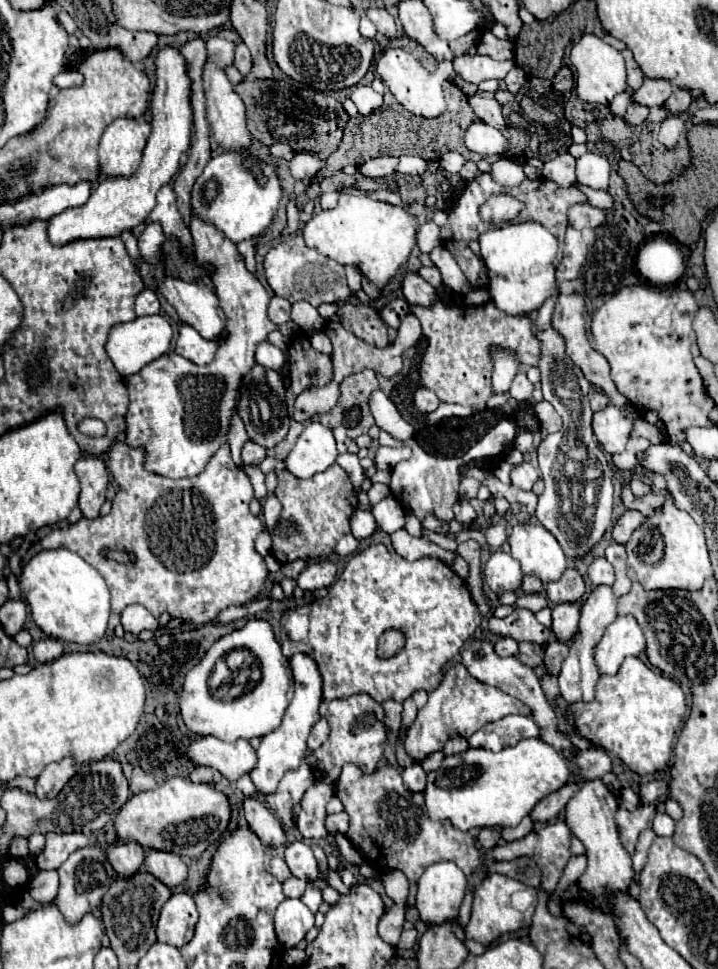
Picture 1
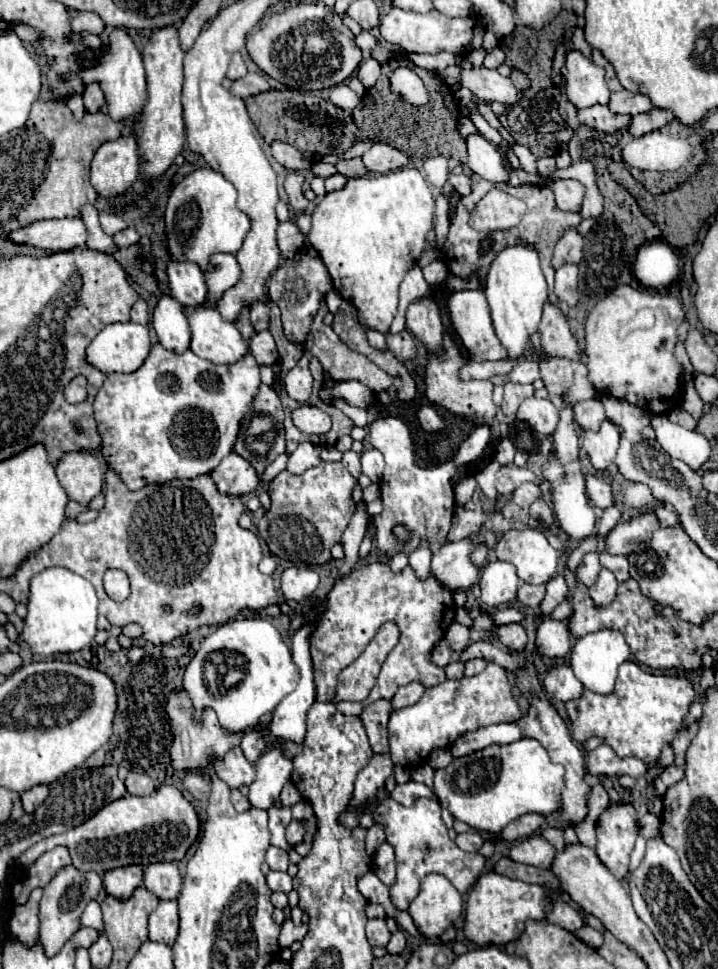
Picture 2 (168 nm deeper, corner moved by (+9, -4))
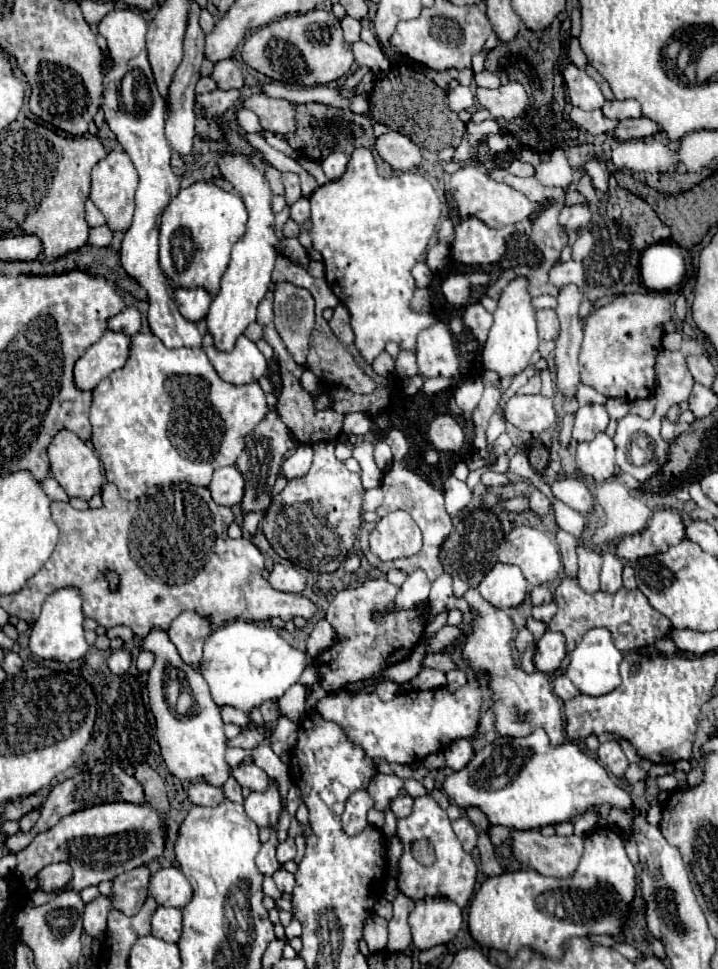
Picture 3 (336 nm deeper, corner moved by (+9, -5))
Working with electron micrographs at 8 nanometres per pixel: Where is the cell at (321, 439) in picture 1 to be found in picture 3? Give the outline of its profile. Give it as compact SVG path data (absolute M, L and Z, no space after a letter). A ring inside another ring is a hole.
M299 445L299 449L285 459L283 469L281 469L281 475L287 477L287 479L303 477L303 475L309 471L311 461L313 461L313 451L311 451L311 447L309 447L309 445Z

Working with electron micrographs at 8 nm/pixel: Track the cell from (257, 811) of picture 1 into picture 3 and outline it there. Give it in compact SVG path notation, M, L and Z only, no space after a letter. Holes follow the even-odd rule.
M229 777L229 781L225 783L225 795L227 799L235 801L235 803L243 803L243 795L241 795L241 785L237 785L237 781L233 777Z

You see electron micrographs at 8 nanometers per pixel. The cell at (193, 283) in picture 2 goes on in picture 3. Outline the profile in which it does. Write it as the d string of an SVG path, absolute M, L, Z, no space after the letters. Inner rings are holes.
M177 289L175 291L175 303L179 307L179 313L187 319L187 321L201 321L205 319L207 311L209 311L209 293L205 289Z

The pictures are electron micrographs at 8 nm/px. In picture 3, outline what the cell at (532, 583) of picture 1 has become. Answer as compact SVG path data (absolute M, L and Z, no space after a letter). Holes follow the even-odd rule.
M547 585L533 587L533 589L531 589L531 593L529 593L529 597L531 597L531 603L533 603L533 605L543 605L543 603L549 603L549 601L553 601L553 597L551 597L551 591L547 589Z

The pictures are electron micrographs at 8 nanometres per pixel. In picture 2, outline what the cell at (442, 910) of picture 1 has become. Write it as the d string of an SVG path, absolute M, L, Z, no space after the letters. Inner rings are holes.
M427 874L421 878L417 898L409 906L415 926L425 938L441 936L463 910L463 898L453 884L441 874Z

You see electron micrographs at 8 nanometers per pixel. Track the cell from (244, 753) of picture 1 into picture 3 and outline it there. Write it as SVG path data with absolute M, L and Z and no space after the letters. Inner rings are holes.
M245 763L245 765L237 767L235 771L231 771L231 775L239 781L241 787L249 787L251 791L269 789L269 781L271 781L269 775L263 769L259 769L257 765L253 765L253 763Z

